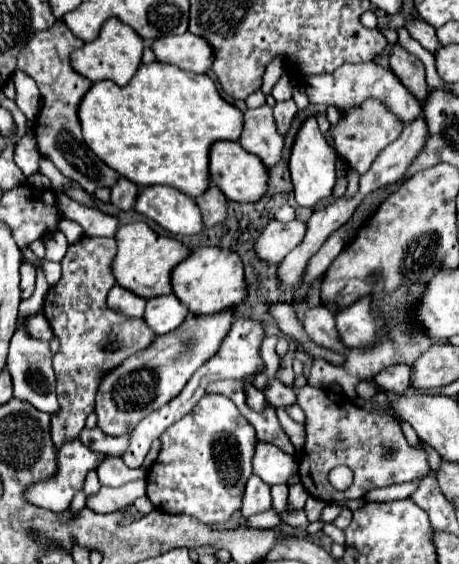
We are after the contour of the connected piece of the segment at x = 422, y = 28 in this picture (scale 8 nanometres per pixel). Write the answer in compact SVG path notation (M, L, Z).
M409 19L407 21L407 31L411 33L413 39L417 39L425 49L429 49L431 53L437 51L439 43L435 37L435 29L431 25L427 25L423 19Z

